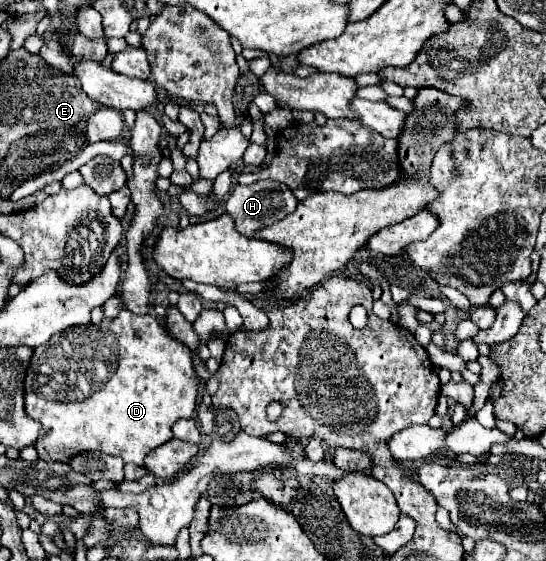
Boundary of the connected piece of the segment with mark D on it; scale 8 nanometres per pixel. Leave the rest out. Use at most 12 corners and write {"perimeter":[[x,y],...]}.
{"perimeter":[[122,310],[34,348],[46,462],[144,466],[192,418],[190,348]]}

